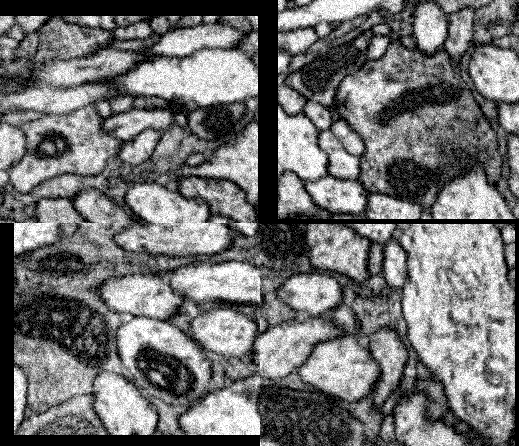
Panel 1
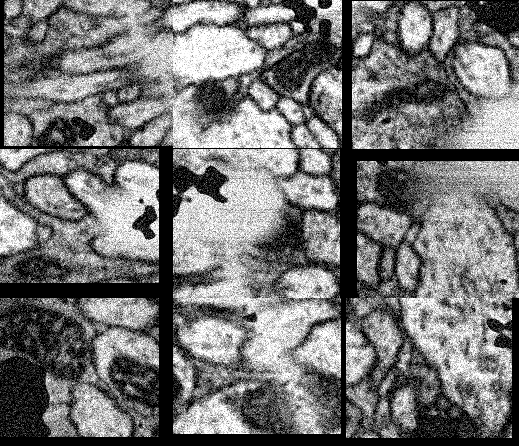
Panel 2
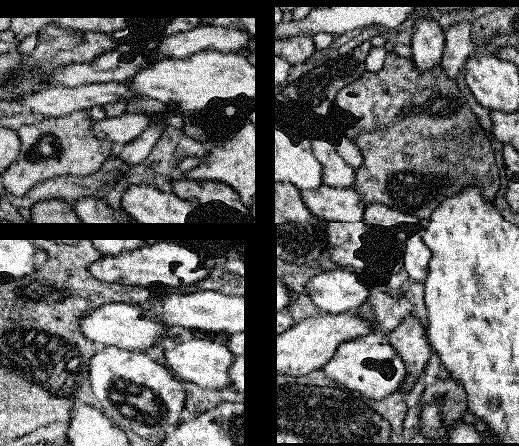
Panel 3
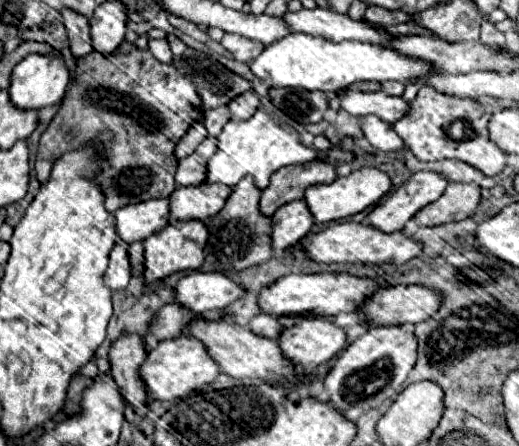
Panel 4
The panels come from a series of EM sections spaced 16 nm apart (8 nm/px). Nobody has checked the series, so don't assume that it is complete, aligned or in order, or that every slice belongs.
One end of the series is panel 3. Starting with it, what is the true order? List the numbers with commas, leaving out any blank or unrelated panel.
3, 2, 1, 4

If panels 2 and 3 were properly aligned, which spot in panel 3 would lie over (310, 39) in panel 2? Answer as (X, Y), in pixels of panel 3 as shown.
(332, 54)

